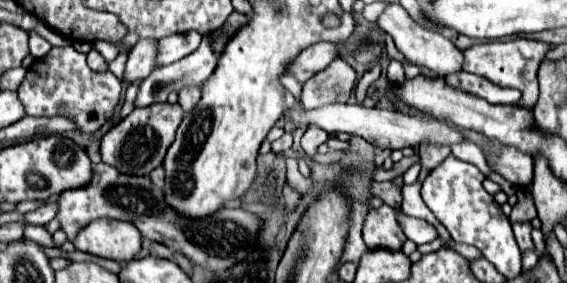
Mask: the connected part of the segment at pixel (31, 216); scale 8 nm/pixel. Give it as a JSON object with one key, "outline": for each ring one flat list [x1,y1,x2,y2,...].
{"outline":[[47,203,47,205,27,213,25,221,31,223,31,225,43,225,43,223,49,223,55,217,55,213,57,213,57,205,55,203]]}

